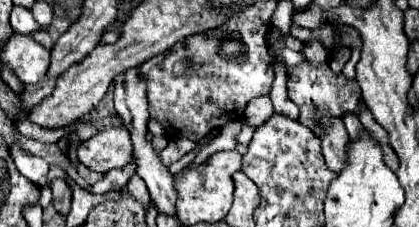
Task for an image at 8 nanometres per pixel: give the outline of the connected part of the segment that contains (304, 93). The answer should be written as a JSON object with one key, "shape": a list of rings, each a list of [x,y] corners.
{"shape":[[[319,41],[304,42],[305,51],[303,55],[307,57],[307,63],[287,67],[289,81],[287,81],[287,91],[293,103],[301,109],[299,121],[307,125],[315,135],[321,135],[319,131],[319,117],[321,115],[333,115],[333,117],[343,117],[345,113],[359,113],[359,101],[361,101],[361,89],[357,81],[349,81],[343,75],[335,75],[329,69],[329,49],[323,47]]]}

